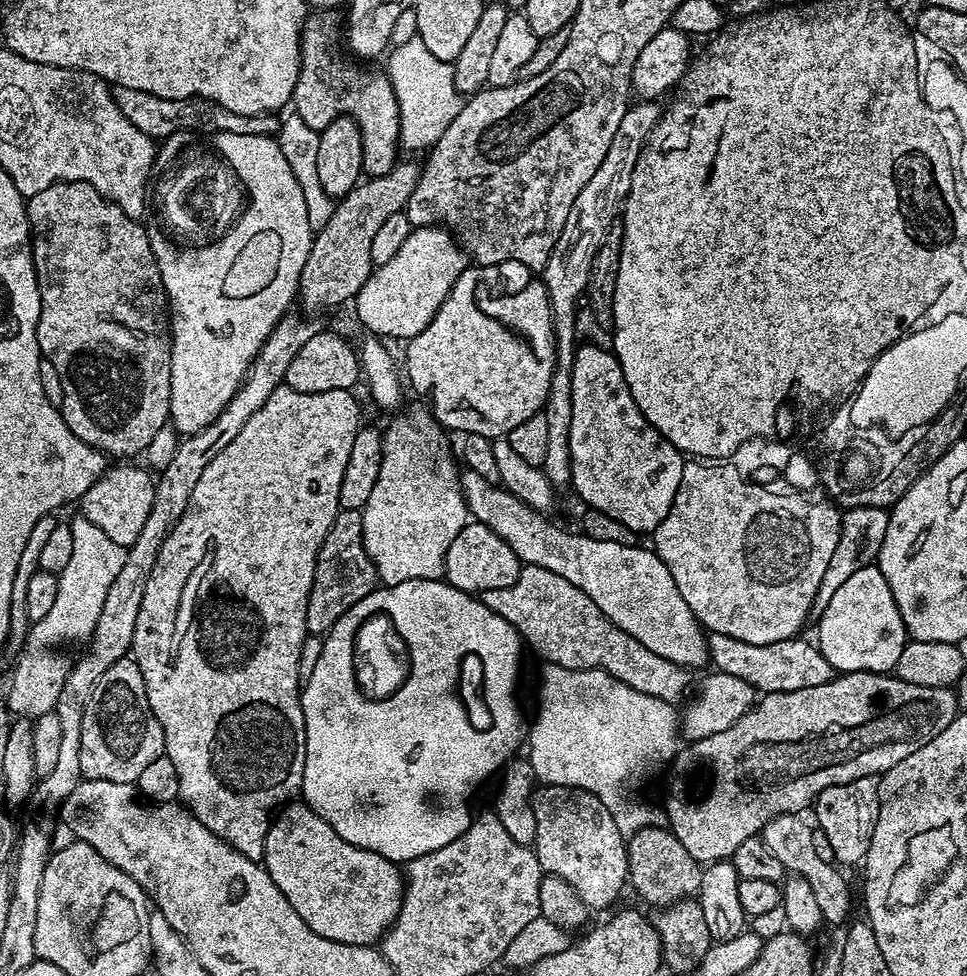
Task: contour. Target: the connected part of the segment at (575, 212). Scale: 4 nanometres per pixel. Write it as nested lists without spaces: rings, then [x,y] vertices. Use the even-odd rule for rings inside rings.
[[[640,100],[629,106],[618,131],[614,133],[614,142],[610,142],[610,150],[606,150],[606,158],[602,158],[602,166],[594,170],[590,182],[582,186],[582,194],[574,198],[570,218],[566,218],[566,226],[562,226],[562,234],[544,267],[542,283],[548,291],[548,301],[552,306],[552,329],[556,335],[556,369],[550,378],[550,386],[554,390],[572,387],[572,367],[578,347],[576,313],[588,291],[592,263],[598,246],[604,243],[604,235],[613,231],[615,224],[612,223],[615,220],[617,223],[621,215],[624,199],[628,197],[630,182],[634,178],[634,166],[661,115],[661,105],[650,100]]]

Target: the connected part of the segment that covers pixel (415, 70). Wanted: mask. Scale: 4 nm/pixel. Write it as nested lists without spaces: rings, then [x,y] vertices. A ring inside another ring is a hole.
[[[411,39],[402,41],[400,45],[397,43],[387,53],[386,71],[398,98],[401,145],[405,149],[428,150],[438,142],[438,138],[442,138],[442,134],[446,134],[446,126],[458,118],[462,95],[454,84],[453,65],[447,60],[434,58],[434,54],[426,50],[426,42]]]

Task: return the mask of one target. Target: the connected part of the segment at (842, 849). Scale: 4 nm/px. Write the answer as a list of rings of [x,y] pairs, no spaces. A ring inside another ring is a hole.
[[[875,776],[854,778],[854,782],[846,782],[842,786],[826,786],[822,794],[814,802],[816,812],[815,827],[827,835],[831,849],[834,850],[834,861],[837,865],[863,865],[870,850],[870,838],[874,838],[874,826],[878,822],[878,790],[880,781]]]

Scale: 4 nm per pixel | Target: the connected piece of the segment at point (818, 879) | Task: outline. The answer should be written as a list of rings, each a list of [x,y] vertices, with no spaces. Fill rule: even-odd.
[[[792,813],[790,815],[780,815],[772,819],[762,830],[762,839],[766,842],[770,850],[777,855],[782,862],[785,871],[791,875],[799,876],[812,888],[816,900],[815,907],[823,914],[825,923],[831,924],[840,918],[842,910],[842,876],[841,869],[836,867],[831,861],[819,858],[812,847],[813,827],[802,820],[801,815]]]

